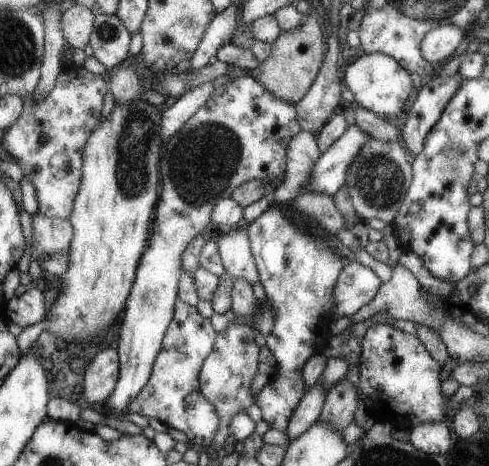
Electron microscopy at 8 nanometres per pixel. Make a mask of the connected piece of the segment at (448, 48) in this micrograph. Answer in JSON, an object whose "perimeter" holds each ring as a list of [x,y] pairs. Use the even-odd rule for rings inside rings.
{"perimeter":[[[442,24],[429,31],[420,42],[420,53],[427,62],[442,62],[457,48],[465,32],[455,25]]]}

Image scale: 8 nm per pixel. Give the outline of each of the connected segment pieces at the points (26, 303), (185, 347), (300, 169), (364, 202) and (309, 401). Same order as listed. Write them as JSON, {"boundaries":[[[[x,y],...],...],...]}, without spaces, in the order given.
{"boundaries":[[[[30,287],[20,296],[11,297],[5,307],[7,320],[26,327],[41,320],[45,315],[45,300],[37,287]]],[[[176,299],[175,312],[164,334],[163,344],[152,364],[151,376],[128,406],[128,412],[136,412],[145,418],[155,418],[165,426],[183,432],[188,443],[209,448],[217,428],[215,407],[200,391],[198,372],[201,363],[211,352],[216,332],[208,318],[197,313],[194,306]]],[[[300,130],[288,142],[287,172],[283,181],[273,190],[273,204],[287,203],[304,192],[315,161],[321,154],[315,134]]],[[[368,138],[354,155],[346,174],[348,193],[353,208],[362,222],[377,218],[384,224],[395,218],[412,177],[410,164],[406,161],[407,150],[400,142],[388,143]]],[[[321,378],[308,391],[304,392],[300,404],[296,406],[295,412],[289,417],[288,425],[284,430],[289,442],[300,437],[312,424],[317,422],[326,392]]]]}

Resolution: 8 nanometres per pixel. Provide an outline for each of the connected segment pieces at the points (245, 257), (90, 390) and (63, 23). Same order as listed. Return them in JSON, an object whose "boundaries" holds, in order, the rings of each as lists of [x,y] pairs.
{"boundaries":[[[[247,226],[231,228],[221,234],[215,244],[226,274],[245,279],[250,285],[257,282],[258,272],[250,251]]],[[[115,347],[101,350],[94,355],[82,373],[83,398],[91,407],[104,404],[118,377],[118,357]]],[[[77,4],[67,8],[60,15],[59,24],[64,42],[67,42],[71,49],[82,49],[88,44],[94,16],[88,8]]]]}

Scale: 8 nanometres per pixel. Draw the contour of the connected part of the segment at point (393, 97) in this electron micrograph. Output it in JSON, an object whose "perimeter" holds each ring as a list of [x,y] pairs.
{"perimeter":[[[364,53],[354,62],[344,64],[344,81],[359,107],[387,119],[401,110],[411,92],[411,78],[405,68],[383,53]]]}

